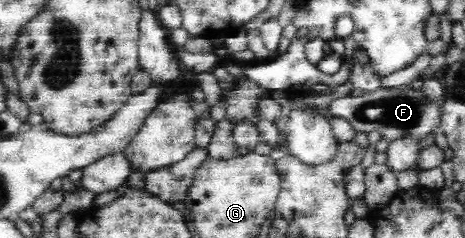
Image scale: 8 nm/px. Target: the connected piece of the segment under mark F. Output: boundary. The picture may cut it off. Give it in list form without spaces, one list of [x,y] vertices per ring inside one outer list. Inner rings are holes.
[[[399,85],[399,87],[379,87],[375,91],[361,93],[361,95],[347,95],[342,99],[335,99],[331,103],[329,114],[341,117],[357,131],[371,133],[379,131],[381,137],[388,142],[412,138],[419,141],[427,135],[436,132],[442,125],[441,105],[439,100],[427,97],[422,89],[415,89],[413,85]]]

